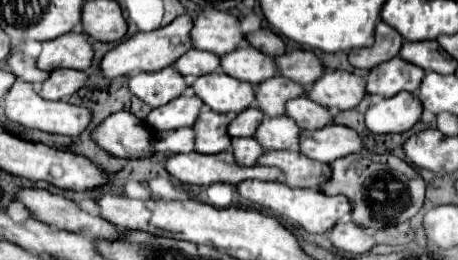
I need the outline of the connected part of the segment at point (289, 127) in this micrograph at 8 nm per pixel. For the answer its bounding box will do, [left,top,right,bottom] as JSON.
[255,117,301,151]

